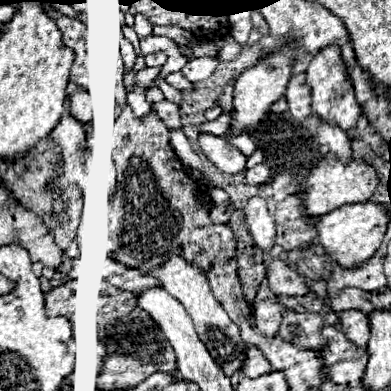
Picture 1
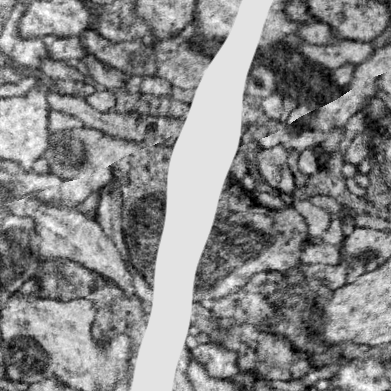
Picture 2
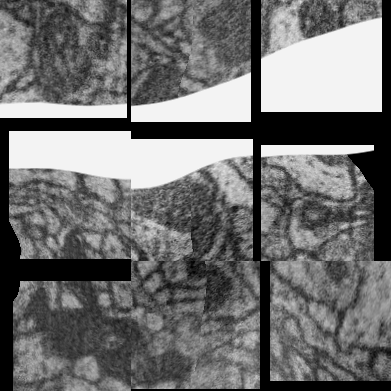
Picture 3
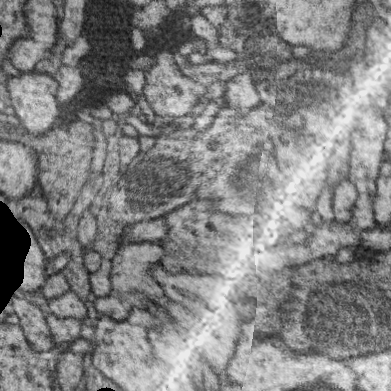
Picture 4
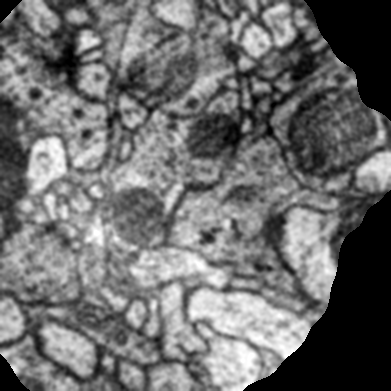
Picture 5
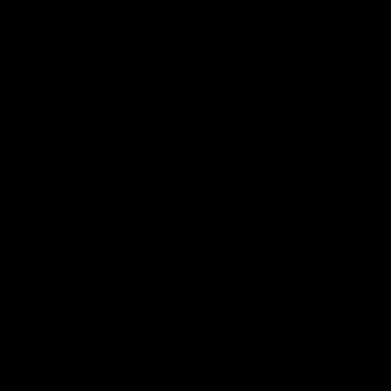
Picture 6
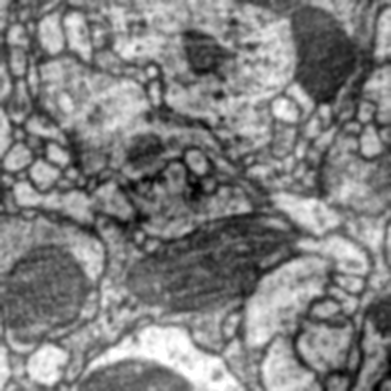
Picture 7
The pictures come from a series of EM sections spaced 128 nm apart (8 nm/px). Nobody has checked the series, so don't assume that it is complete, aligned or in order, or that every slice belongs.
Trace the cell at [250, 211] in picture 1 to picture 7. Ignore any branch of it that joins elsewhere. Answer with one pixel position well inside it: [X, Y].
[353, 285]

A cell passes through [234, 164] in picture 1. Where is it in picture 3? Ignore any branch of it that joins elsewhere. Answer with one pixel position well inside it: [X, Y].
[127, 288]

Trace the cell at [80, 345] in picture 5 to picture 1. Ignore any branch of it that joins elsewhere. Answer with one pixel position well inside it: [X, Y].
[388, 353]

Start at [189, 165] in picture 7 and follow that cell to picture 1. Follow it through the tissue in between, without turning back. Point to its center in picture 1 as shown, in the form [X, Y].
[81, 102]

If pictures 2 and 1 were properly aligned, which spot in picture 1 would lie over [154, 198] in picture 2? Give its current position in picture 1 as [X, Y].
[181, 229]

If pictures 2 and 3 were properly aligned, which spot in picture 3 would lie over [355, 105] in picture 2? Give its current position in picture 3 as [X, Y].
[47, 330]

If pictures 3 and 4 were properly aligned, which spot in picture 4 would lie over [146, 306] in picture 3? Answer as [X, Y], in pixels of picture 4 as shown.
[130, 121]

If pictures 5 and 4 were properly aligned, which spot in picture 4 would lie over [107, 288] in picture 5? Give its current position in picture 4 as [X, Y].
[78, 224]

